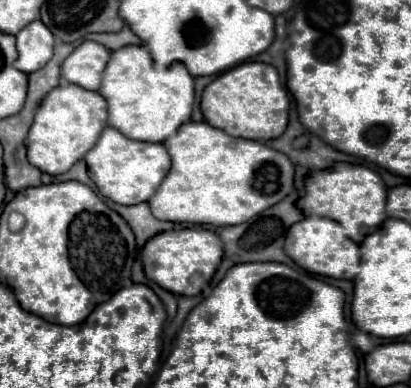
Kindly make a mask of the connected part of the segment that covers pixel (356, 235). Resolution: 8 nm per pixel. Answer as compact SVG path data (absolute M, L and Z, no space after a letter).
M339 163L331 171L319 171L307 177L303 197L297 201L297 205L303 209L305 215L337 219L337 223L345 227L349 239L353 239L357 245L367 235L377 231L377 227L387 219L385 203L387 203L387 187L383 179L375 171L363 165L347 165L347 163Z

